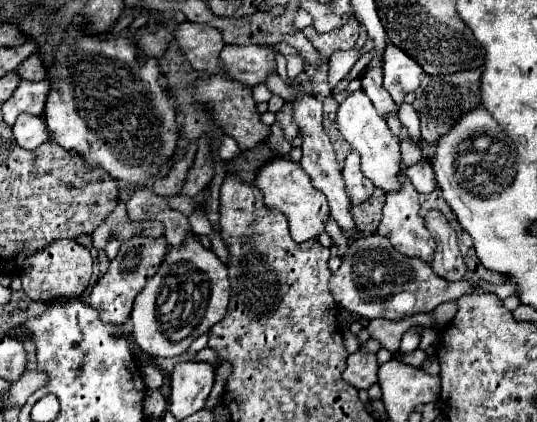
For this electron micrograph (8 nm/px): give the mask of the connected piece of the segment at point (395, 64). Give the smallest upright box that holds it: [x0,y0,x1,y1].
[382,44,424,104]

